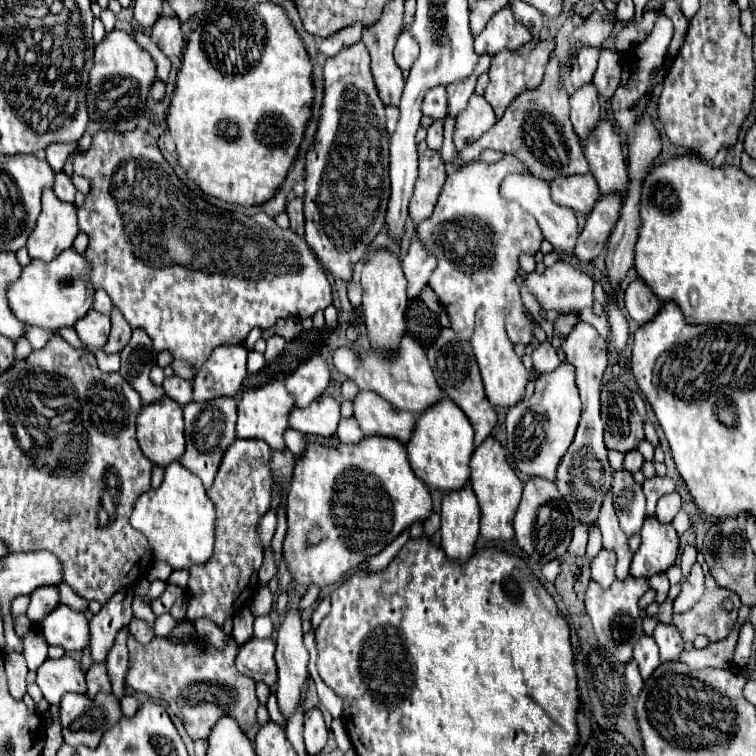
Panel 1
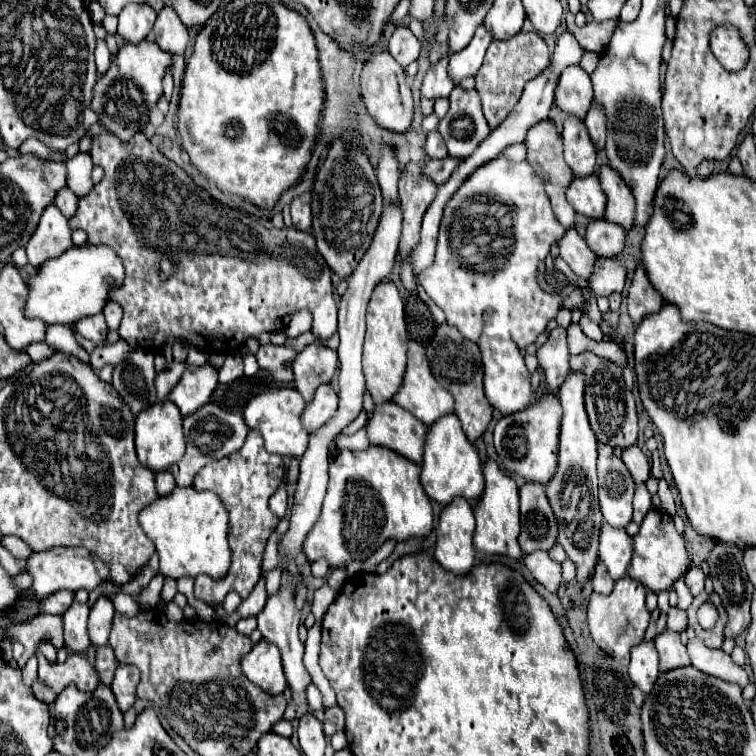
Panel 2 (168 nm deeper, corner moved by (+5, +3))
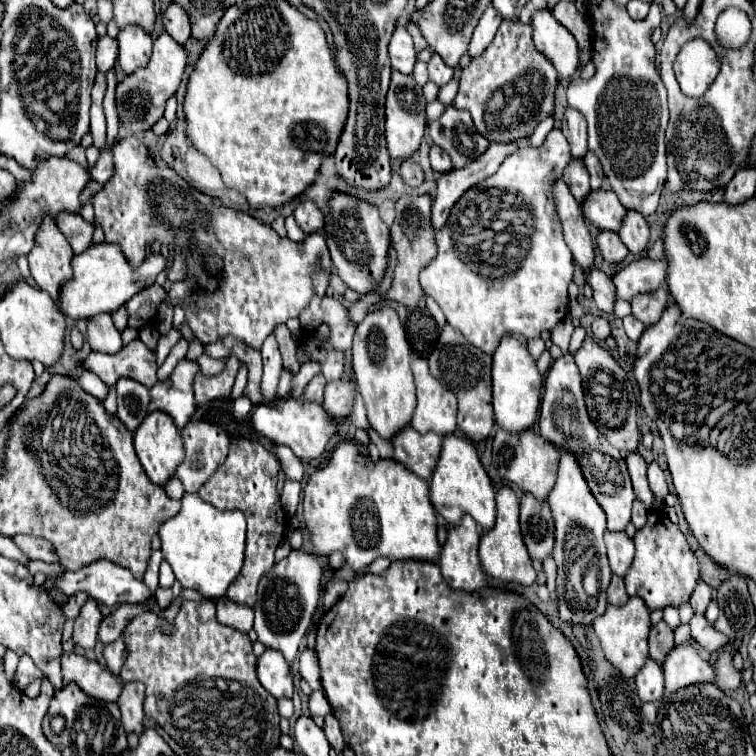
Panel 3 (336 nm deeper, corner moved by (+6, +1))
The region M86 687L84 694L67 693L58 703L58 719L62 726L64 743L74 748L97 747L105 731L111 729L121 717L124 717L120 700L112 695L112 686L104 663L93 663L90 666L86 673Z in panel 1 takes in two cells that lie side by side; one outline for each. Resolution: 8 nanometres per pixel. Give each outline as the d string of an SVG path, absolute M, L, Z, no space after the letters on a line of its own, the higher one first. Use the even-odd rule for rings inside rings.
M93 663L87 670L86 687L84 695L87 699L96 698L100 694L112 694L111 682L104 663Z
M67 693L58 703L58 719L62 726L64 743L71 747L86 746L95 748L103 734L118 723L123 716L120 700L112 694L100 694L87 699L84 694Z

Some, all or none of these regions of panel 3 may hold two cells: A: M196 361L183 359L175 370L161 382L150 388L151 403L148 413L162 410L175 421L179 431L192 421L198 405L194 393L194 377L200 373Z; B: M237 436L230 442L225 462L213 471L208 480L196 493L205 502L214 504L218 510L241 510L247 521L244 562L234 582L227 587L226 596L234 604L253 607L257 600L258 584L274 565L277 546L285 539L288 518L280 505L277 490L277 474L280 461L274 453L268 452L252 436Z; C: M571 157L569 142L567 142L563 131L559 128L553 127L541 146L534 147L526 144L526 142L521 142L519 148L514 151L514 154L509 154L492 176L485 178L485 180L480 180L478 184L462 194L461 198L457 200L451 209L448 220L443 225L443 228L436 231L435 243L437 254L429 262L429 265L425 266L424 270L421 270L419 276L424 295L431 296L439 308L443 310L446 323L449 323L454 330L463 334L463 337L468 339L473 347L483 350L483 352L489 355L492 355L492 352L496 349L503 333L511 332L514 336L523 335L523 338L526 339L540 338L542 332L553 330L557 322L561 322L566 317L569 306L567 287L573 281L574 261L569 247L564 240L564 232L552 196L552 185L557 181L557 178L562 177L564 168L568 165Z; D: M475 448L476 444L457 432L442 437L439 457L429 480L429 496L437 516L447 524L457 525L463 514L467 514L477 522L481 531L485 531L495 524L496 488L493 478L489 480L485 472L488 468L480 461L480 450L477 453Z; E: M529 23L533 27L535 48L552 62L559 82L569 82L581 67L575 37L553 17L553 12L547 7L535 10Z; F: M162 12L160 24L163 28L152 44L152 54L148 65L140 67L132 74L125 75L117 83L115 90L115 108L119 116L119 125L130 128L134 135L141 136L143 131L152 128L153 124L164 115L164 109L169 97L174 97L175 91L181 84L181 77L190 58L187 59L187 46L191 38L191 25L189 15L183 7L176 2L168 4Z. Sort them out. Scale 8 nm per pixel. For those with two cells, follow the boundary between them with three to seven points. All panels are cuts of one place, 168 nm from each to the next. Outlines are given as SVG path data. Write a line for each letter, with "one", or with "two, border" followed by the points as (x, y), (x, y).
A: one
B: one
C: one
D: one
E: one
F: two, border (161, 31), (167, 32), (180, 45), (186, 48)

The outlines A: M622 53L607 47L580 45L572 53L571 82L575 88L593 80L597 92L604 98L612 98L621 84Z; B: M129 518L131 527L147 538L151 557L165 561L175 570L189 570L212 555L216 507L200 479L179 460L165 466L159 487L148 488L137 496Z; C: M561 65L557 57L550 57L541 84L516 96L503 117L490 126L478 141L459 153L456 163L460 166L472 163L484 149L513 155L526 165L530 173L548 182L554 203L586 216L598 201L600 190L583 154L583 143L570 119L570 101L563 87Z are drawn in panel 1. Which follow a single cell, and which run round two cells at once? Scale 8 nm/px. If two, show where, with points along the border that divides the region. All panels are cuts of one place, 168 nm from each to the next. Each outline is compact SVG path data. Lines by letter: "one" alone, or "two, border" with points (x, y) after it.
A: two, border (600, 48), (597, 66), (592, 79)
B: one
C: two, border (589, 172), (560, 175), (548, 182)

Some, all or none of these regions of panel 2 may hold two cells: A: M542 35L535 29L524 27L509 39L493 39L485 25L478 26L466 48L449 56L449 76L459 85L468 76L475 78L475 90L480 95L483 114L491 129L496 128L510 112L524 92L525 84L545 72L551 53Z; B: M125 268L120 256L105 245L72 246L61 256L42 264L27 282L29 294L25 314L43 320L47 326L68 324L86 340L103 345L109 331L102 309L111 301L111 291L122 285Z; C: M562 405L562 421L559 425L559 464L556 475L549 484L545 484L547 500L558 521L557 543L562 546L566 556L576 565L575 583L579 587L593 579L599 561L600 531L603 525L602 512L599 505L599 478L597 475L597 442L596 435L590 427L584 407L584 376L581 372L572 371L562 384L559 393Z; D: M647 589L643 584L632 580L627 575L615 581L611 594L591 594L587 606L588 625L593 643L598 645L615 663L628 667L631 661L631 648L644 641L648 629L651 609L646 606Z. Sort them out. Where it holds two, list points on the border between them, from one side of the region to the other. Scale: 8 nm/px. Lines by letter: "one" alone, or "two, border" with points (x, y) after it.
A: two, border (492, 38), (481, 65), (472, 75)
B: two, border (101, 313), (81, 317), (73, 326)
C: one
D: one

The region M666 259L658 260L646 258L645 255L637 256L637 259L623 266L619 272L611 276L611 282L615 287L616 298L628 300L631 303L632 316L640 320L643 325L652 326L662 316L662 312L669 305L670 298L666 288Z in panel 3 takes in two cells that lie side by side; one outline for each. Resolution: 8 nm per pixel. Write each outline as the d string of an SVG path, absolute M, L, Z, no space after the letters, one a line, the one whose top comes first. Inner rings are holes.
M645 255L623 266L611 276L616 298L631 301L637 294L652 292L666 285L666 259L646 258Z
M659 286L652 292L637 294L631 299L632 316L640 320L643 325L652 326L662 316L662 312L669 305L670 298L666 286Z

